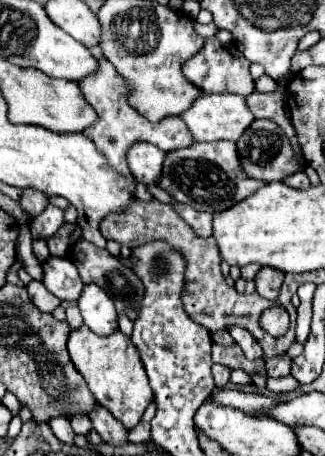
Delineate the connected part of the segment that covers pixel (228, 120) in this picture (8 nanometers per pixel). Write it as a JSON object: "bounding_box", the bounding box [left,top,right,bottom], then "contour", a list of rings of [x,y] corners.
{"bounding_box":[180,93,254,141],"contour":[[[202,93],[180,117],[188,125],[188,131],[196,141],[236,141],[254,121],[250,109],[246,107],[246,97],[236,93]]]}

